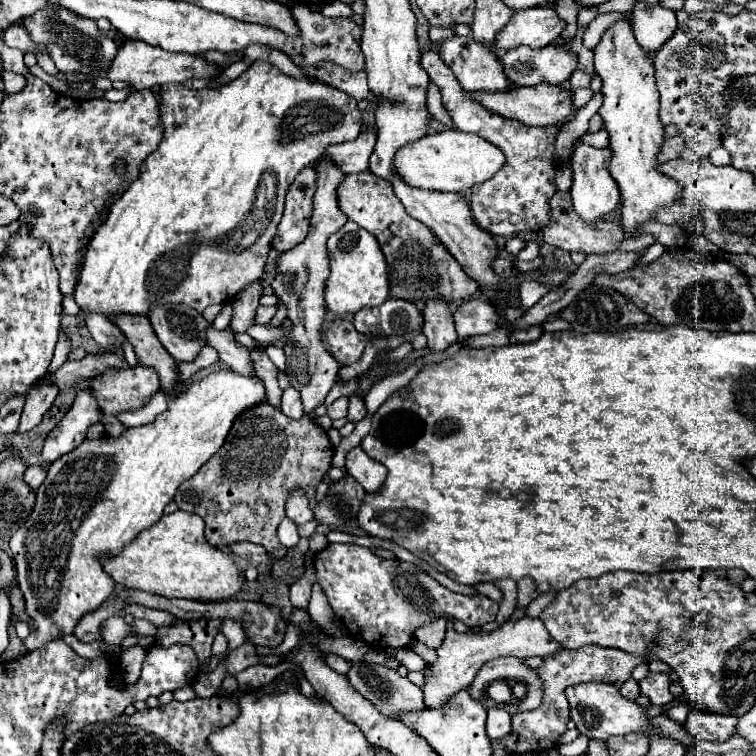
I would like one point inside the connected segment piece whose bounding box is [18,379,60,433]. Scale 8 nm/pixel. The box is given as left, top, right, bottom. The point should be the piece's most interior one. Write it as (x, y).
(38, 401)

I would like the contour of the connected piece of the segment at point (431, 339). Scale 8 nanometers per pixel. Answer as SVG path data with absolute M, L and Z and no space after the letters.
M442 297L428 299L424 303L422 333L428 337L428 347L436 349L436 351L446 349L448 345L452 345L458 339L450 305Z

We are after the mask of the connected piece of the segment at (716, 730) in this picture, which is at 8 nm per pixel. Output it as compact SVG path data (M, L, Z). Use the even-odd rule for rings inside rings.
M688 705L688 719L686 719L686 729L700 739L706 741L724 741L736 731L736 717L726 717L726 715L714 715L708 711L698 709L696 705Z

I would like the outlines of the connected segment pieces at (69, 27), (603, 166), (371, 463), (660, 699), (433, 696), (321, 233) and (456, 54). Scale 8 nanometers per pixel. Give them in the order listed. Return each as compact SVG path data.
M48 1L46 7L38 9L34 15L22 17L20 23L36 43L44 45L58 71L88 71L88 75L96 79L98 73L104 71L104 67L108 67L108 63L112 61L112 55L116 55L116 41L110 35L102 33L96 27L96 21L84 19L74 11L60 7L58 3Z
M576 141L572 145L572 155L570 155L570 165L572 165L572 187L570 187L570 195L572 195L572 203L574 203L574 211L584 219L584 221L596 221L602 215L614 211L620 203L620 189L616 185L616 181L612 179L608 165L610 165L610 157L612 151L608 151L610 147L604 149L596 149L592 145L586 145L582 141Z
M357 446L346 455L346 471L352 475L368 493L374 493L380 489L380 485L386 479L384 465L365 453L361 446Z
M650 673L638 685L642 685L640 691L650 699L652 705L666 705L672 701L672 693L668 689L670 677L666 673Z
M524 615L520 619L510 619L490 633L460 635L452 629L452 625L448 625L446 639L444 639L442 647L438 649L438 661L434 665L428 665L428 671L424 673L426 685L422 687L422 691L426 697L426 705L430 709L442 707L444 699L448 699L448 695L452 695L452 691L458 691L460 687L468 687L474 681L480 667L496 657L504 657L504 655L512 655L512 657L520 657L520 659L534 657L534 655L546 657L546 655L554 655L562 649L564 647L548 633L542 619L528 617L528 615Z
M322 161L318 179L316 179L316 193L314 193L314 213L310 219L310 233L308 239L298 243L296 247L284 251L276 259L276 271L272 277L272 291L282 305L288 307L288 319L292 321L292 329L286 335L284 353L286 353L286 371L292 379L292 387L302 395L306 415L312 415L316 405L324 403L328 391L338 381L338 361L328 353L322 341L322 325L326 317L326 299L324 299L324 283L330 275L330 259L326 251L326 241L334 235L348 217L340 211L336 199L336 183L344 179L344 173L336 169L332 161Z
M472 35L468 37L450 37L450 39L442 39L438 41L438 55L440 59L452 69L456 81L466 89L466 91L508 91L512 89L512 85L504 79L504 71L500 71L500 61L498 57L492 53L490 47L474 41Z

